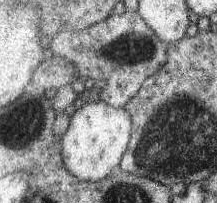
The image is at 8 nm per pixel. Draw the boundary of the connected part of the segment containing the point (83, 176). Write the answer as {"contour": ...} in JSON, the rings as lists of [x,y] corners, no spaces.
{"contour":[[[103,99],[83,105],[72,114],[71,126],[62,137],[64,166],[80,180],[99,182],[120,165],[133,132],[131,112],[108,105]]]}

